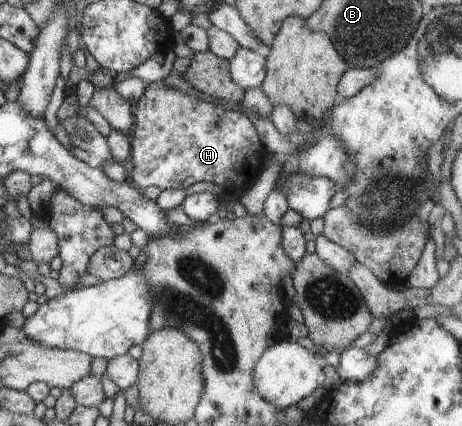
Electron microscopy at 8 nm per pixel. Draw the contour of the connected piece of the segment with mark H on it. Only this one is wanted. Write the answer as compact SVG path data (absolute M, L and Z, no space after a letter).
M160 81L147 84L146 91L136 103L134 117L136 122L133 125L134 137L127 179L140 191L150 185L157 185L161 190L186 190L194 183L208 181L221 185L225 192L240 195L256 183L266 149L254 122L244 112L181 92Z

